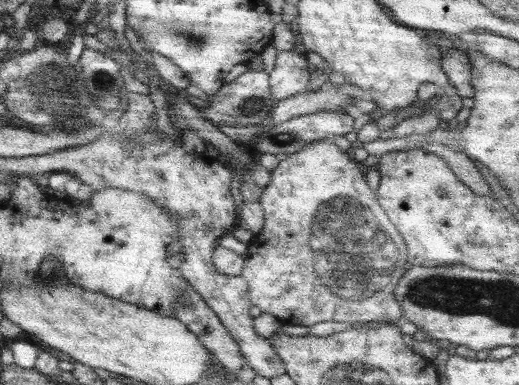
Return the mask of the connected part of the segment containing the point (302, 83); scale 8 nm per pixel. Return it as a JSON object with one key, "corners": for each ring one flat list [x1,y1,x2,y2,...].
{"corners":[[294,50,277,52,274,71,269,74,269,86,275,101,304,93,311,80,308,61]]}

